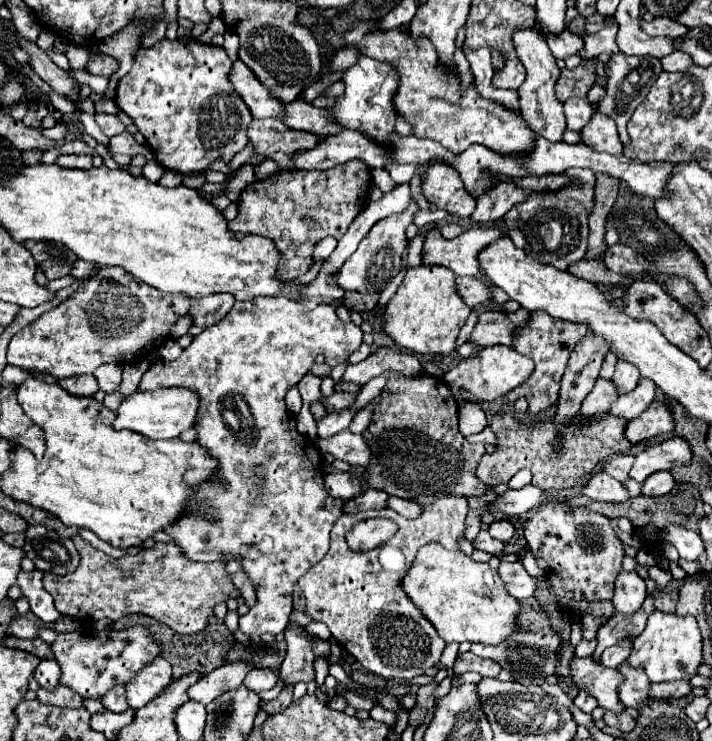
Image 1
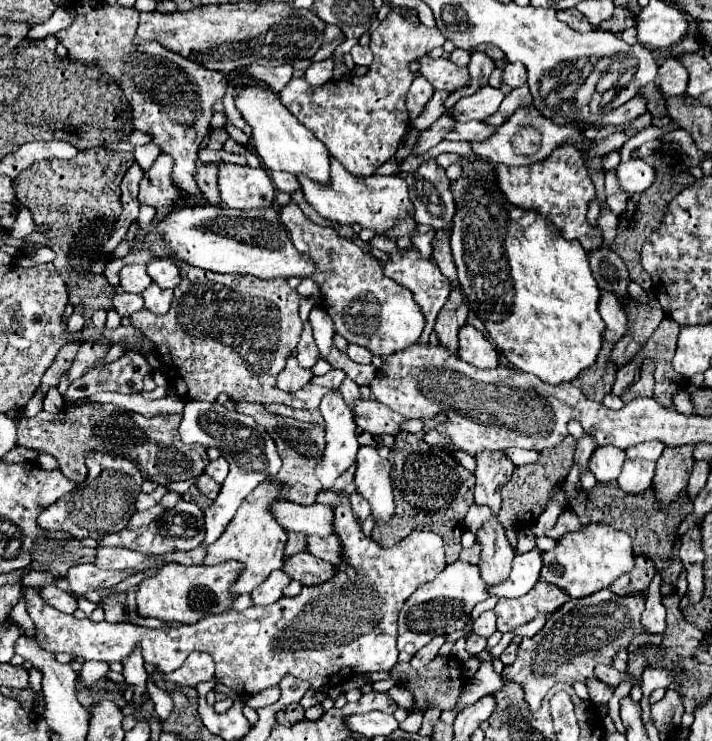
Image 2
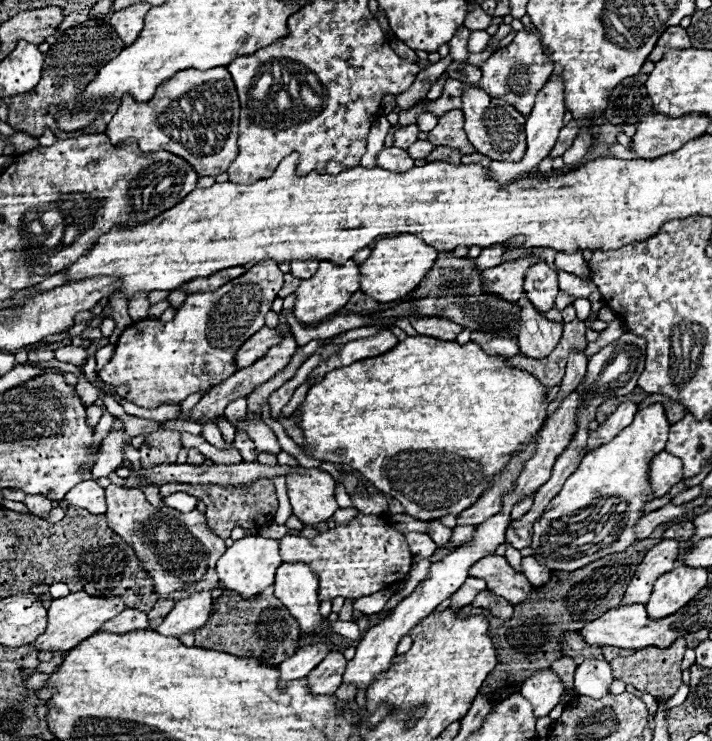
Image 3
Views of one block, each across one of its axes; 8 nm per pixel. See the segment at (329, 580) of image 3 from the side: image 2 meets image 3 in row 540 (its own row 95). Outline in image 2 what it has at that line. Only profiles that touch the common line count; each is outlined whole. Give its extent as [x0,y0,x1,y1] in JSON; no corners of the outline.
[280,8,444,176]

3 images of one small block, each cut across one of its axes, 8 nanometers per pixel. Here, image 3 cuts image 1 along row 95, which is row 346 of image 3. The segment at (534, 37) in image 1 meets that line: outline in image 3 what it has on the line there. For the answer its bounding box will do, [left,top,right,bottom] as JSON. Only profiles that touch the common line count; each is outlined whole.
[518,296,562,358]

